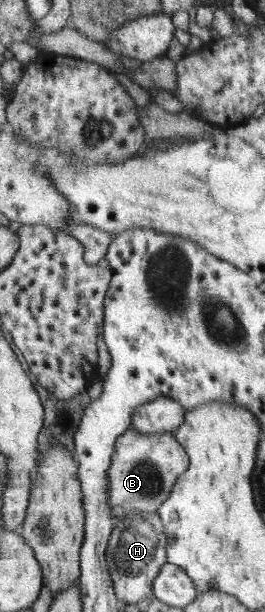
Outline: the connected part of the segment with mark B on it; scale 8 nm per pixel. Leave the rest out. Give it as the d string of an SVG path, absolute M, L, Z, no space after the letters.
M136 428L128 429L116 442L116 452L108 470L108 505L112 505L115 520L122 521L132 511L159 513L181 474L184 474L190 465L191 458L184 446L178 442L174 432L142 434Z

